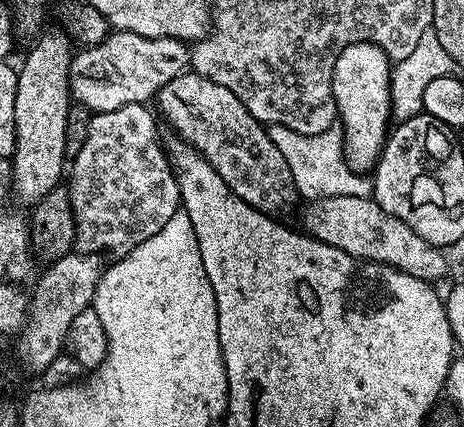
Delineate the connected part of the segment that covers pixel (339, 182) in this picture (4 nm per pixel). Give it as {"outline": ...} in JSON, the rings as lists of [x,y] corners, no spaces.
{"outline":[[[271,123],[268,130],[272,145],[276,145],[276,149],[280,149],[280,154],[284,156],[284,161],[288,161],[288,169],[292,173],[298,194],[303,200],[305,198],[317,200],[319,197],[369,196],[371,194],[371,180],[359,177],[346,166],[341,126],[329,127],[315,135],[305,135],[283,123]]]}

